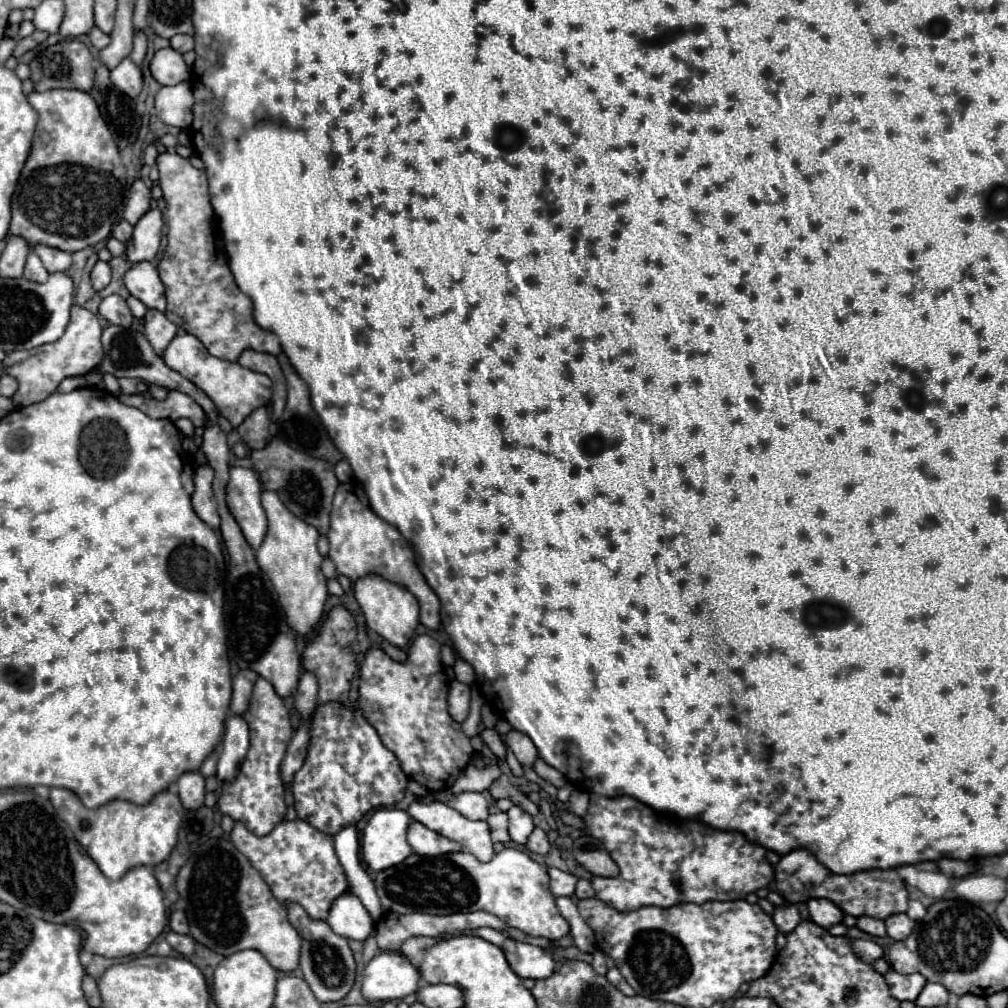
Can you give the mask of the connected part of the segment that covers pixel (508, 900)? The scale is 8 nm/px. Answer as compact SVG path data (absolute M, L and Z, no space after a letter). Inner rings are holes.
M504 849L494 855L492 861L480 863L472 853L448 853L440 857L418 857L412 855L406 861L420 861L412 877L406 865L390 867L380 871L374 879L382 907L408 915L408 913L430 913L430 915L452 915L486 911L500 917L506 925L520 929L532 937L546 937L558 941L570 933L568 921L556 907L556 897L550 893L548 869L532 861L524 851Z

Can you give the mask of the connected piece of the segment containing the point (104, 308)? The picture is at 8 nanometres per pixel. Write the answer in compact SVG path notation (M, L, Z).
M110 295L110 297L102 299L100 315L106 321L110 321L114 325L120 325L120 327L130 327L132 321L134 321L134 317L132 317L132 313L128 309L126 299L122 299L120 295Z

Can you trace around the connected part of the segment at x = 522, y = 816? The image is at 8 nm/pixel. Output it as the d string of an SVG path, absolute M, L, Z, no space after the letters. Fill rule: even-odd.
M514 805L508 811L508 817L510 817L510 837L512 837L512 841L518 843L518 845L526 845L530 833L534 831L532 815L528 815L526 811L522 811L520 807Z

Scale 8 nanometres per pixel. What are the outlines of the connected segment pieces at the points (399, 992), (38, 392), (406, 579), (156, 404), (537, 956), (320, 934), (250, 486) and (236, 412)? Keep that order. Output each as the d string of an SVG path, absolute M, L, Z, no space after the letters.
M382 951L364 969L362 995L368 1001L404 999L418 991L420 971L398 951Z
M74 305L70 323L58 341L46 343L46 345L40 345L34 349L26 349L26 351L6 353L6 357L2 361L4 373L18 381L18 391L12 397L14 405L24 407L24 405L40 403L58 389L58 385L64 377L90 373L98 365L98 359L102 359L100 335L102 335L100 319L94 313L90 313L88 309Z
M358 481L344 483L334 495L334 509L330 515L330 559L336 565L336 575L344 575L350 581L358 581L368 573L376 573L400 587L406 587L420 603L420 623L428 629L440 625L440 599L426 583L424 575L416 567L412 547L402 539L396 527L382 521L368 503L364 487Z
M170 391L166 401L156 401L152 397L140 399L140 395L120 395L118 399L130 407L140 409L142 413L146 413L152 419L176 421L180 417L186 417L194 423L194 427L206 427L208 425L208 417L206 417L204 409L190 395L180 393L180 391Z
M480 927L474 931L474 935L498 945L504 951L512 971L522 979L546 979L554 971L554 959L550 951L544 951L530 943L514 941L490 927Z
M298 905L288 907L288 919L294 925L294 929L304 937L300 969L302 969L304 979L310 985L314 997L318 1001L344 999L350 993L350 989L354 987L354 979L356 979L356 961L354 961L354 953L348 945L348 939L342 935L336 935L326 921L310 919L306 915L306 911L302 911L302 907L298 907Z
M232 467L230 481L226 485L226 503L236 523L240 525L250 547L258 549L266 535L266 515L260 503L262 485L252 469Z
M178 333L166 353L164 353L164 363L184 375L188 381L192 381L198 389L202 389L216 405L216 409L228 417L232 427L238 427L246 415L250 415L254 409L266 405L272 395L272 383L266 379L266 375L250 371L242 367L240 363L230 363L224 359L218 359L206 351L206 347L190 333Z

